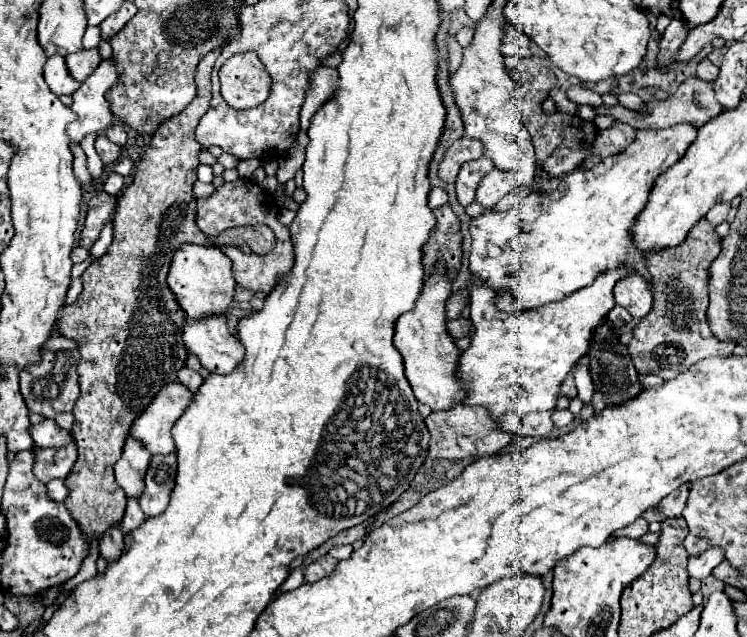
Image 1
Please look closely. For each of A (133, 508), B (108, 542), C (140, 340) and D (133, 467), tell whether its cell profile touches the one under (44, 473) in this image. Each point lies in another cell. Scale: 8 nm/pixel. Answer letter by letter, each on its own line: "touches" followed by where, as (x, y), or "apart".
A: apart
B: apart
C: touches (76, 458)
D: apart

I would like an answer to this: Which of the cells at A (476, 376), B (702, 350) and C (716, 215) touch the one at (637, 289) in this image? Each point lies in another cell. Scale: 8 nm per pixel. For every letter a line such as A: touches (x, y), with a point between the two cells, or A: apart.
A: touches (618, 281)
B: touches (653, 300)
C: apart

